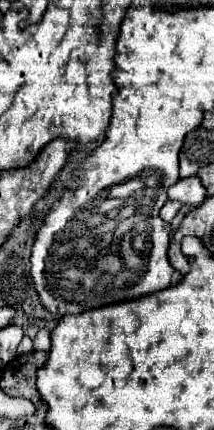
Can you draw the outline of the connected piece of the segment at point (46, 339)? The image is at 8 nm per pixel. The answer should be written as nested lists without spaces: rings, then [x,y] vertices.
[[[40,329],[36,339],[34,339],[34,349],[40,349],[40,351],[48,351],[50,349],[50,329]]]

